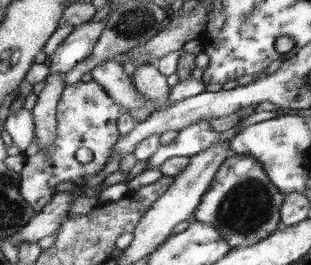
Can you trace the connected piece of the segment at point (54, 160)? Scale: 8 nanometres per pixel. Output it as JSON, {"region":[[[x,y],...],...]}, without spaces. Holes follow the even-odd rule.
{"region":[[[94,80],[88,83],[80,81],[63,88],[56,107],[54,144],[52,147],[39,150],[31,157],[25,157],[23,169],[19,173],[19,192],[35,212],[41,211],[47,203],[51,203],[51,199],[62,187],[83,184],[85,181],[82,179],[85,175],[95,175],[103,169],[109,153],[112,153],[120,138],[117,121],[123,112],[127,112],[137,122],[145,121],[151,113],[146,107],[123,109],[116,105],[112,96]],[[81,147],[91,150],[93,159],[88,163],[81,163],[75,158],[75,152]]]}

